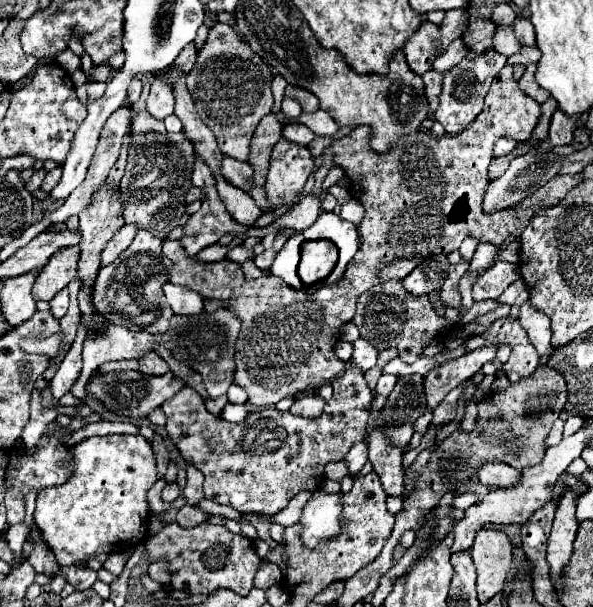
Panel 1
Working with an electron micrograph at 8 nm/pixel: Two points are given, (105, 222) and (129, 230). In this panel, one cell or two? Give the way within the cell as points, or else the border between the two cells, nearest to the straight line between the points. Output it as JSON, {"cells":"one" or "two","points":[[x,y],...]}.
{"cells":"two","points":[[102,266],[100,256],[105,245],[124,224]]}

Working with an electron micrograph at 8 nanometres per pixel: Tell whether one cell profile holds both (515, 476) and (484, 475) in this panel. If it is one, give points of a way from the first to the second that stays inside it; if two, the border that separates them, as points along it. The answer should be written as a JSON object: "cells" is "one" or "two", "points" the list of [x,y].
{"cells":"one","points":[[499,478]]}

